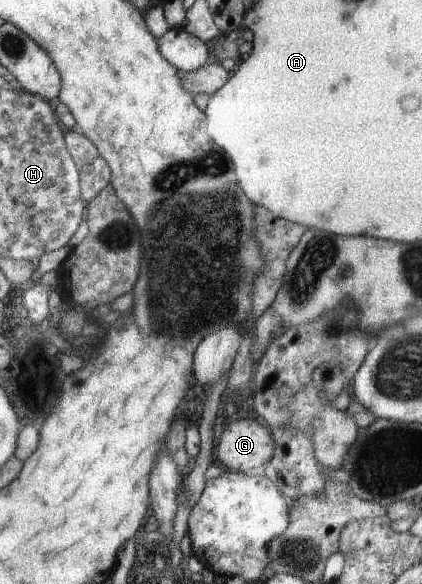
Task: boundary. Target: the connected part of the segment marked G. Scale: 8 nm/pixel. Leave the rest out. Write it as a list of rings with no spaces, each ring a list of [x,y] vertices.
[[[237,419],[223,427],[215,458],[223,468],[240,473],[260,471],[275,450],[275,441],[255,419]]]

